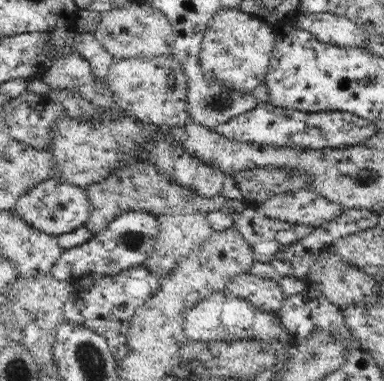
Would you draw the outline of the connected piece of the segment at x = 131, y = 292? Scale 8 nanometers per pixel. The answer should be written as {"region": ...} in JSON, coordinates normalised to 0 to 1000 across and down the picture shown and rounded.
{"region":[[[378,696],[333,703],[307,722],[260,724],[245,732],[234,759],[203,756],[185,769],[164,801],[167,837],[214,850],[268,879],[299,945],[310,950],[331,929],[336,840],[352,811],[380,795],[411,753],[409,727]]]}

